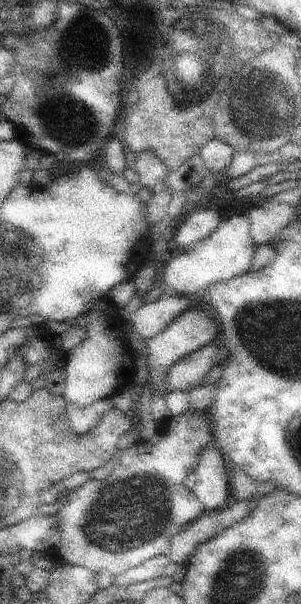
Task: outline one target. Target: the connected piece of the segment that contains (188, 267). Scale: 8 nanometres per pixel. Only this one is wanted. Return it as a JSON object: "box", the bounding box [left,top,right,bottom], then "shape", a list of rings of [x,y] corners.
{"box":[162,213,258,295],"shape":[[[232,213],[232,217],[224,219],[224,223],[214,233],[210,233],[202,243],[196,243],[194,247],[186,249],[184,255],[172,257],[162,269],[162,281],[164,285],[168,285],[168,293],[178,293],[178,295],[206,293],[206,289],[212,283],[222,283],[246,275],[256,255],[256,249],[258,243],[250,235],[248,215]]]}

